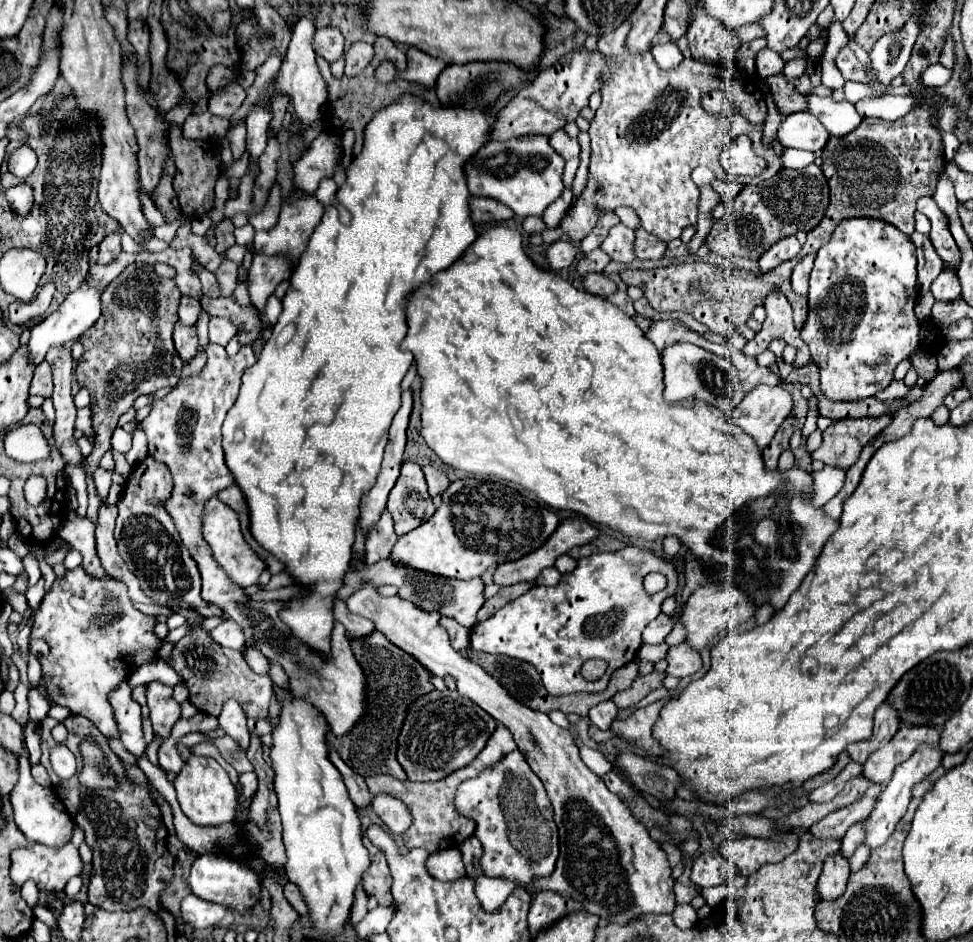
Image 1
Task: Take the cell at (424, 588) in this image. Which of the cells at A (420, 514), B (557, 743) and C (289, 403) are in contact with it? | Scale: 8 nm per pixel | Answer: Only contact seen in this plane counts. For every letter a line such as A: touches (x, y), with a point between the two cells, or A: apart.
A: apart
B: touches (419, 605)
C: touches (342, 584)

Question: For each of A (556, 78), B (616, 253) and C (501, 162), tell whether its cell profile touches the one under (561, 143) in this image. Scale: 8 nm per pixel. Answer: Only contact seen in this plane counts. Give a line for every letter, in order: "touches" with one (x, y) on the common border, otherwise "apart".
A: touches (555, 131)
B: apart
C: touches (561, 156)

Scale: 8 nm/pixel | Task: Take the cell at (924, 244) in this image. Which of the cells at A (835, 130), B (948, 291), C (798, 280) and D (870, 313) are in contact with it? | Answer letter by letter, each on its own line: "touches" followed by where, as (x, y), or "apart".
A: apart
B: touches (934, 279)
C: apart
D: touches (916, 264)

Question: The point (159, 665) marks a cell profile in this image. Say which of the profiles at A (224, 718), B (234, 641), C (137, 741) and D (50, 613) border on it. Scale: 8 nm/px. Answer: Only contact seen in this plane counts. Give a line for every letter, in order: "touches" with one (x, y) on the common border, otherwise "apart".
A: apart
B: apart
C: touches (129, 683)
D: touches (141, 663)

